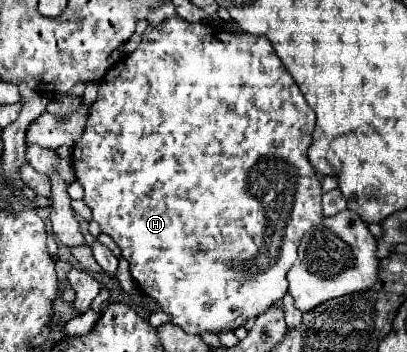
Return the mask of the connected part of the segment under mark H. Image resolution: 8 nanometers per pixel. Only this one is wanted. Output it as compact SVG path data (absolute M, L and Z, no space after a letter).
M179 16L165 20L161 26L147 26L143 42L121 62L111 66L105 78L99 82L99 94L91 106L87 128L83 138L73 146L73 166L79 184L85 190L85 204L93 210L93 220L101 226L101 232L111 236L121 248L123 258L131 266L131 276L139 288L153 298L163 312L171 316L171 322L191 334L221 334L243 326L249 318L257 318L275 302L287 294L287 272L295 262L297 248L303 234L323 220L321 212L321 180L307 160L307 148L315 128L315 112L305 102L293 76L283 68L271 42L265 36L233 34L213 30L209 24L193 24Z

